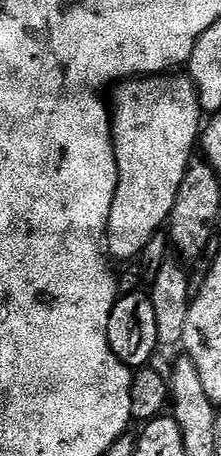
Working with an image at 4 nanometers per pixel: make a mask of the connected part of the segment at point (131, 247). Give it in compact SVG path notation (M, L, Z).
M186 73L131 79L123 82L114 93L112 130L118 184L112 213L108 217L104 247L111 260L137 260L148 241L167 226L176 205L180 181L184 181L184 173L192 162L190 154L200 143L204 112L194 80Z

